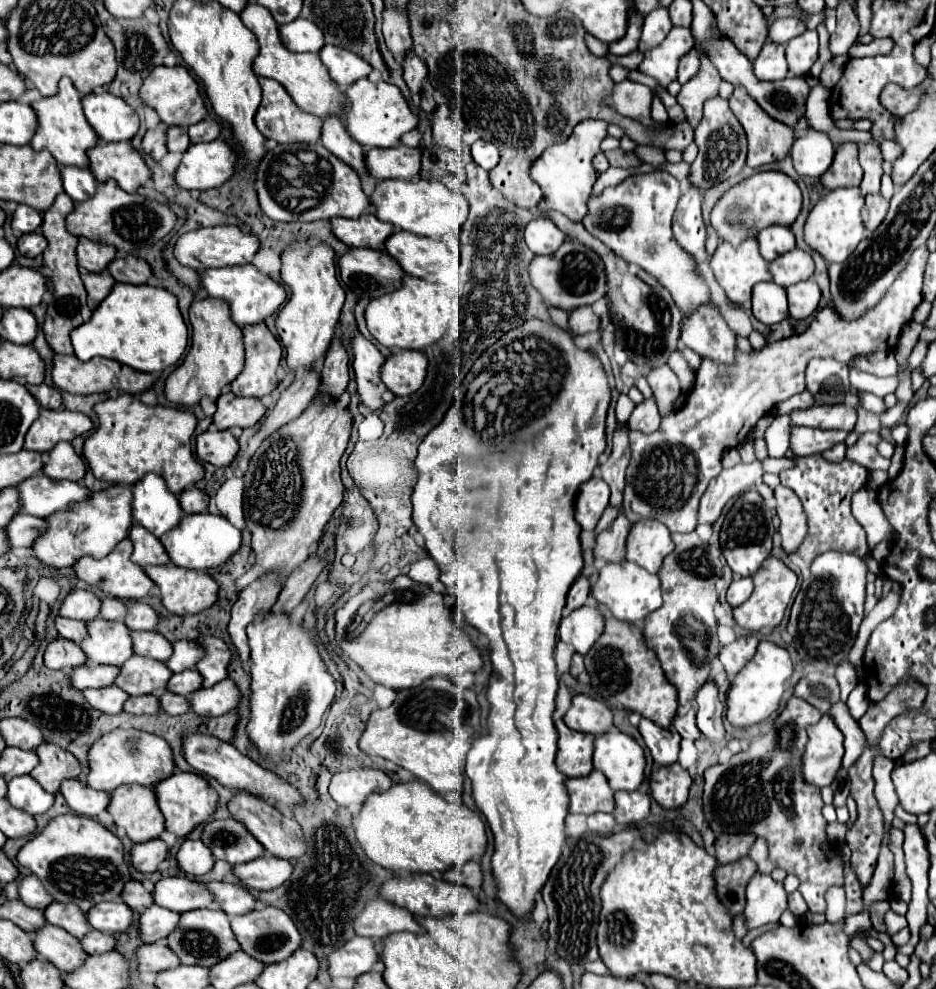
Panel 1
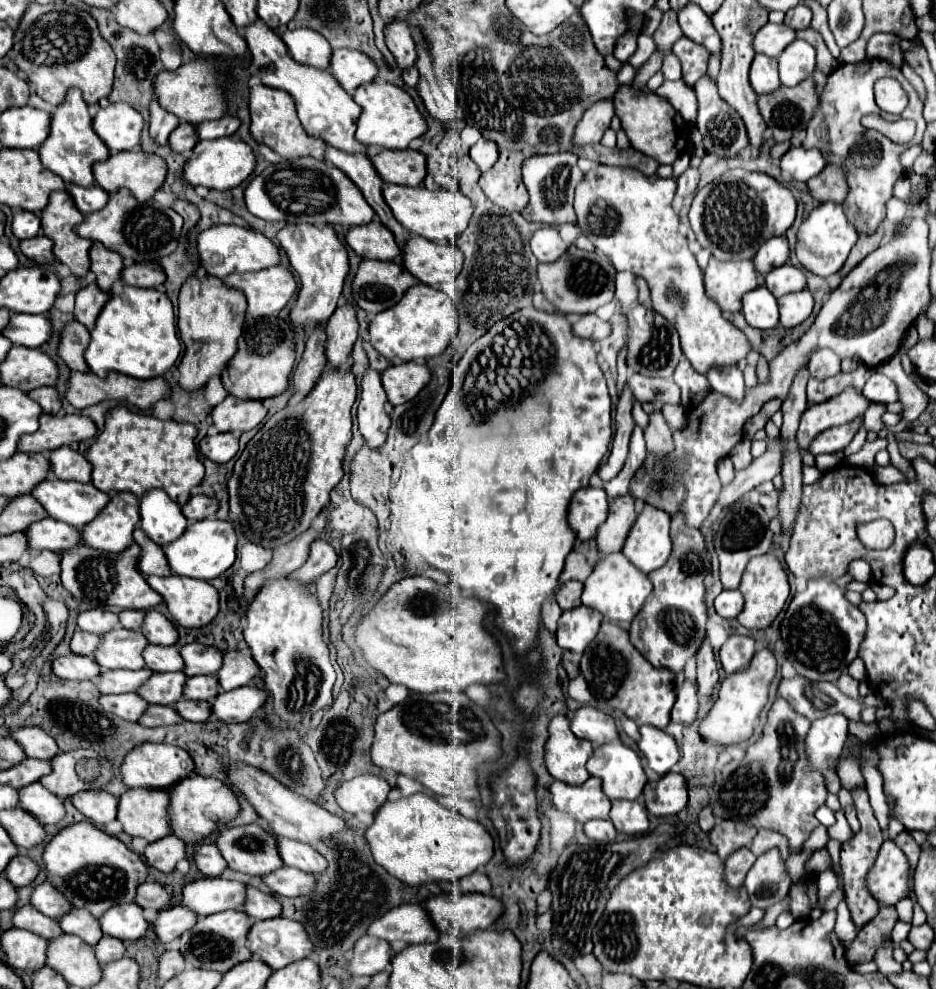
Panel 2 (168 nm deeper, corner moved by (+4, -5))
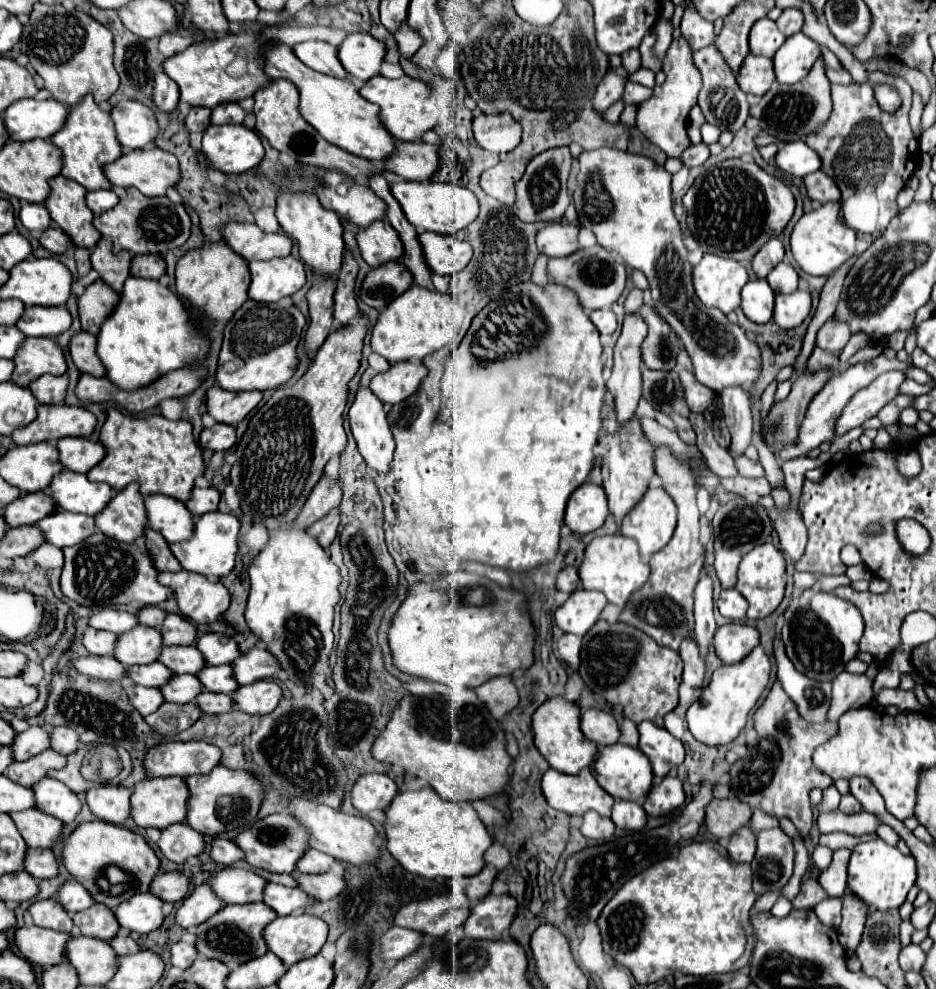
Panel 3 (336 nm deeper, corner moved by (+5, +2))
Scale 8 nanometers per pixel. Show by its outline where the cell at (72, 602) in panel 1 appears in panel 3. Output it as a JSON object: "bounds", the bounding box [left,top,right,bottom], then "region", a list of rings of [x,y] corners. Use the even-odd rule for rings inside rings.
{"bounds":[88,609,138,633],"region":[[[100,609],[98,613],[94,613],[90,619],[88,619],[88,625],[94,627],[94,629],[104,629],[104,631],[112,631],[112,633],[124,633],[132,627],[138,625],[136,617],[128,611],[122,611],[122,609]]]}

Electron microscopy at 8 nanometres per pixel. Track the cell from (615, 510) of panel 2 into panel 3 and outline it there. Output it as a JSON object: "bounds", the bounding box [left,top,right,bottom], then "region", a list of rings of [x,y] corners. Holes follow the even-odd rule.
{"bounds":[600,417,654,523],"region":[[[634,417],[624,429],[616,431],[614,435],[604,435],[600,441],[608,443],[610,451],[602,461],[602,479],[604,491],[608,495],[608,509],[610,515],[620,523],[644,497],[648,489],[648,481],[654,475],[652,469],[652,445],[644,441],[644,433],[640,429],[638,417]]]}

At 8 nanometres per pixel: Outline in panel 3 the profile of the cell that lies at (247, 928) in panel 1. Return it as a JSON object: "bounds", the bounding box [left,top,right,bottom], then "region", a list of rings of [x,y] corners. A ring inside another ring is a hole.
{"bounds":[264,913,328,967],"region":[[[308,913],[276,917],[268,927],[264,927],[268,951],[280,957],[286,967],[304,957],[316,955],[326,943],[326,935],[328,925]]]}

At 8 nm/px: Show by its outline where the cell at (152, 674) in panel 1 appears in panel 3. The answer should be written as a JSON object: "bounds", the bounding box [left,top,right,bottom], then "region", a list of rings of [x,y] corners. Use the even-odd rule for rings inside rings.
{"bounds":[160,675,202,703],"region":[[[172,675],[168,683],[160,687],[164,701],[172,701],[172,703],[190,703],[200,691],[202,685],[196,675]]]}

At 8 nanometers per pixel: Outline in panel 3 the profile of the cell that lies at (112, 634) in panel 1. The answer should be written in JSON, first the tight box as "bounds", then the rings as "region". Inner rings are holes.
{"bounds":[114,625,162,665],"region":[[[136,625],[134,629],[120,633],[114,645],[114,657],[124,665],[148,665],[158,659],[162,649],[160,633],[154,627]]]}

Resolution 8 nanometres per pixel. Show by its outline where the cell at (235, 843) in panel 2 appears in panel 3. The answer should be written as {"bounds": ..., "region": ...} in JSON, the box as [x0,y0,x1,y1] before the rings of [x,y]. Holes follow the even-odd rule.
{"bounds":[234,813,308,873],"region":[[[286,813],[268,815],[256,821],[254,825],[238,833],[234,843],[240,845],[240,849],[244,851],[244,859],[254,869],[264,869],[270,873],[290,873],[296,867],[296,861],[302,857],[304,849],[308,849],[304,829],[300,829],[300,825],[296,825],[296,821],[292,821],[292,817],[288,817]]]}

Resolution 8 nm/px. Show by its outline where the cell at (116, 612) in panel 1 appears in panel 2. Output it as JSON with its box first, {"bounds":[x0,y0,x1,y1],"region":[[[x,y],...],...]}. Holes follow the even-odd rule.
{"bounds":[119,610,145,630],"region":[[[123,610],[119,614],[119,622],[123,628],[129,628],[129,630],[139,630],[141,624],[143,624],[143,618],[145,618],[145,612],[143,610]]]}

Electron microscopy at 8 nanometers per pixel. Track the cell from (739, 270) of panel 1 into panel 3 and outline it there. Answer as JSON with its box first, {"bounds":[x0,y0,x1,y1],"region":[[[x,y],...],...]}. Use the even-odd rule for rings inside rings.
{"bounds":[694,255,748,313],"region":[[[704,255],[694,267],[694,289],[706,307],[718,307],[722,313],[730,313],[740,307],[740,289],[748,283],[748,271],[742,263],[734,259],[724,259],[716,255]]]}

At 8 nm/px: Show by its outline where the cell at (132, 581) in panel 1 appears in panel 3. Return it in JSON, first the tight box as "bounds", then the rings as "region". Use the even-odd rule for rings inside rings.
{"bounds":[60,533,172,607],"region":[[[94,533],[84,539],[80,545],[64,547],[64,569],[60,577],[62,593],[86,607],[112,607],[138,601],[140,605],[158,605],[166,601],[172,589],[156,581],[158,571],[148,557],[144,537],[138,537],[134,543],[120,543],[104,533]]]}

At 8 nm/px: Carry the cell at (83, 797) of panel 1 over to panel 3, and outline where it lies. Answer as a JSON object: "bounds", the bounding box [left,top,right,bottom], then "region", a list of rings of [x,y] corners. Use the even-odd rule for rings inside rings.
{"bounds":[86,785,130,825],"region":[[[100,785],[86,791],[86,803],[98,819],[120,825],[130,813],[130,789]]]}

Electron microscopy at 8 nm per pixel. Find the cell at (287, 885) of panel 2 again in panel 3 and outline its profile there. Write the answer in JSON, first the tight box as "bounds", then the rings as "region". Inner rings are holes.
{"bounds":[290,869,344,899],"region":[[[294,869],[290,873],[294,877],[294,881],[298,883],[298,887],[308,893],[314,899],[328,899],[328,897],[336,897],[336,893],[340,893],[340,889],[344,889],[344,877],[336,875],[336,873],[318,873],[318,875],[308,875],[308,873],[300,873],[298,869]]]}

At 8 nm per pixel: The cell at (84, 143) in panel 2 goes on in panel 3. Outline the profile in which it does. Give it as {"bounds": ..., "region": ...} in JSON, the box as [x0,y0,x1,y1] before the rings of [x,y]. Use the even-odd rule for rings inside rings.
{"bounds":[50,95,122,191],"region":[[[84,95],[78,105],[70,107],[64,127],[58,133],[54,133],[50,141],[62,151],[62,161],[64,161],[62,175],[66,179],[80,183],[88,191],[112,187],[102,173],[102,165],[118,159],[122,149],[120,143],[116,141],[116,133],[112,133],[112,119],[94,103],[92,95]]]}

